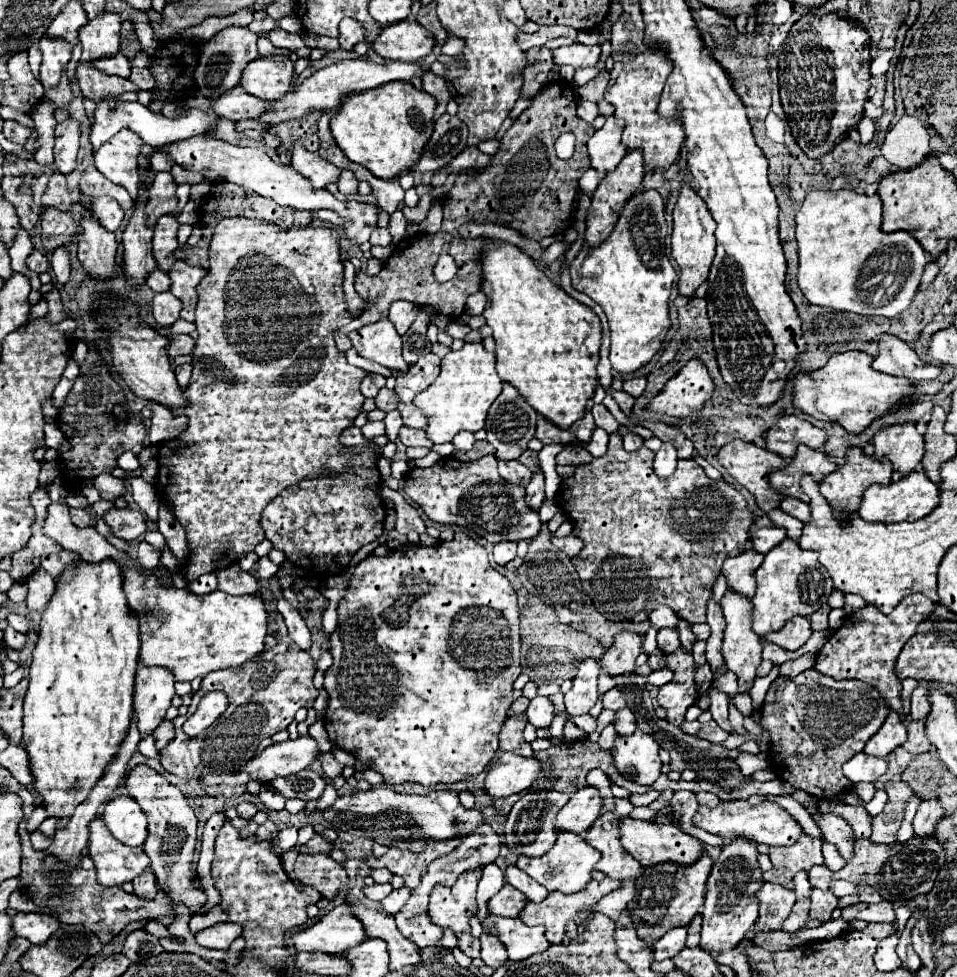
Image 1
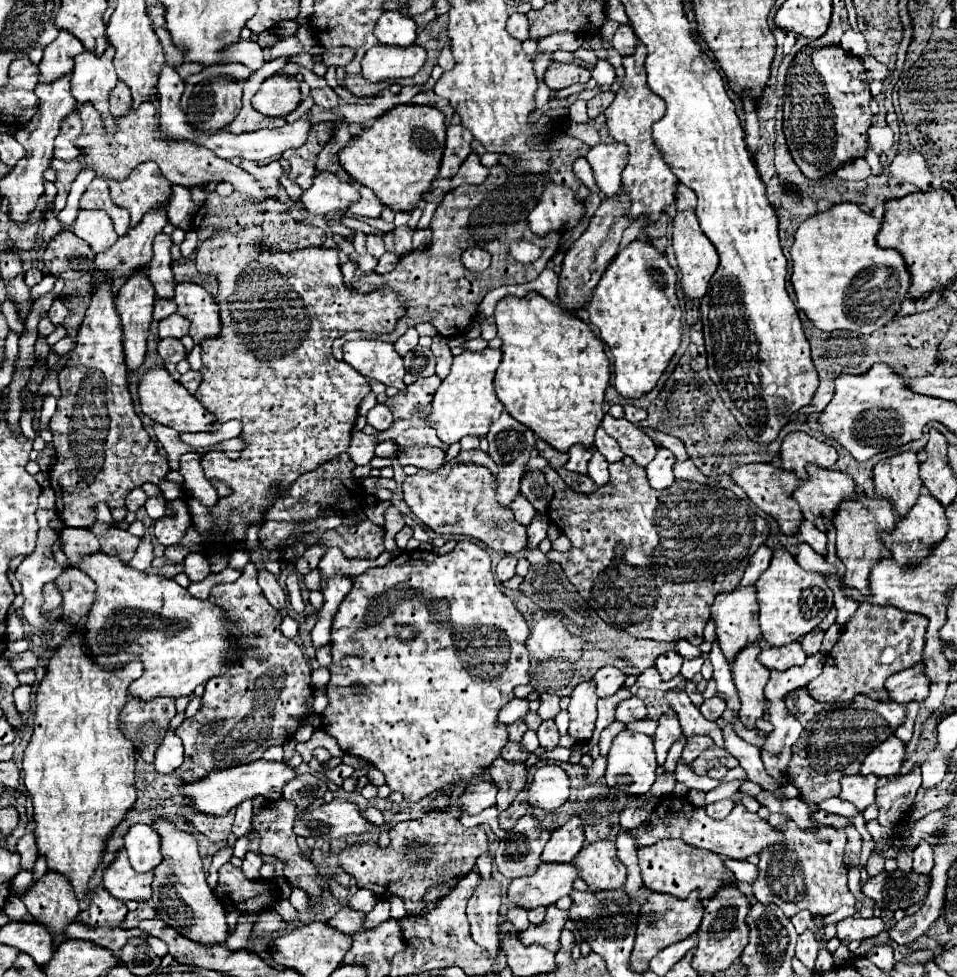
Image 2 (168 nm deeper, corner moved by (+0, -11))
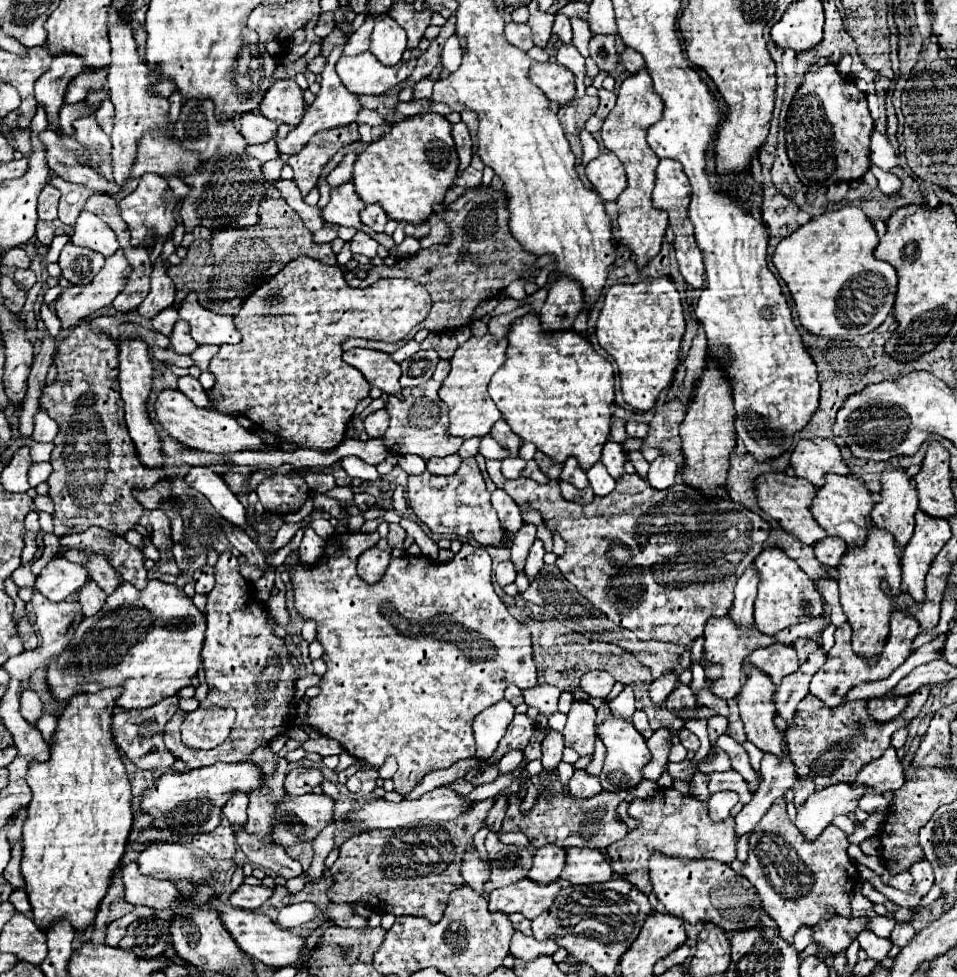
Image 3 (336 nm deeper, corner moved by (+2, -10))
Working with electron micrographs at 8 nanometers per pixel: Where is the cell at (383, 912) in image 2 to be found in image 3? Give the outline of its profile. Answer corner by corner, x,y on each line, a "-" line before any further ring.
328,905
324,909
324,917
328,917
328,921
332,921
338,927
356,927
356,929
364,929
368,925
368,921
354,913
352,905

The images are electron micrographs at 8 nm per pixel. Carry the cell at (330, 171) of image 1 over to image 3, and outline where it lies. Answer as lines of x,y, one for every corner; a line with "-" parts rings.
344,183
338,189
332,189
332,199
330,203
322,209
322,217
328,223
338,223
344,227
354,227
360,231
362,221
360,221
360,211
366,205
354,191
354,183

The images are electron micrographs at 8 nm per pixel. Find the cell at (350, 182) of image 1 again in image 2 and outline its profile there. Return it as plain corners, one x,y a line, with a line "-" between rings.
360,186
358,192
360,192
360,200
356,204
350,204
348,212
360,214
360,216
378,218
380,212
382,212
382,202
376,198
376,194
370,188
366,188
366,186

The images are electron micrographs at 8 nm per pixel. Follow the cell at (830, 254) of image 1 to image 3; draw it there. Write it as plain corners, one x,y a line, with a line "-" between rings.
852,205
812,217
778,243
772,263
788,285
798,321
808,333
852,339
874,331
892,313
898,277
890,263
874,257
876,247
874,225
862,209

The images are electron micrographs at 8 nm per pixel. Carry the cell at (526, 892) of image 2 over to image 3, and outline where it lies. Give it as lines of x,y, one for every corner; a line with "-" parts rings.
520,879
518,883
510,887
502,887
490,893
490,911
500,911
500,913
522,913
526,919
538,917
542,911
550,907
554,897
558,895
560,885
550,883
550,885
538,885
534,881

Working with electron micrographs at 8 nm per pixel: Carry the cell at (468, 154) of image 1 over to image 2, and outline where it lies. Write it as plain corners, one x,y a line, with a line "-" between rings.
472,152
472,154
464,160
464,164
460,166
458,174
452,176
450,184
452,184
452,188
456,188
456,186
460,186
460,184
482,184
482,182
486,180
486,176
488,176
488,168
482,166
478,154

